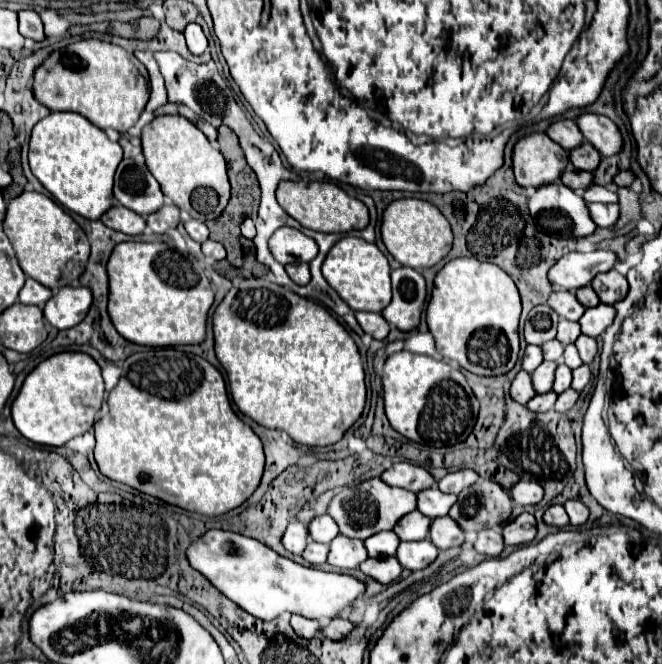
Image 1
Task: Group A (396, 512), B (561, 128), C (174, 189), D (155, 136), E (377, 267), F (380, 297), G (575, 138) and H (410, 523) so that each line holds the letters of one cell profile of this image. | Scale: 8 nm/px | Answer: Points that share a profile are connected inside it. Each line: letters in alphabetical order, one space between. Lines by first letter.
A
B G
C D
E F
H

